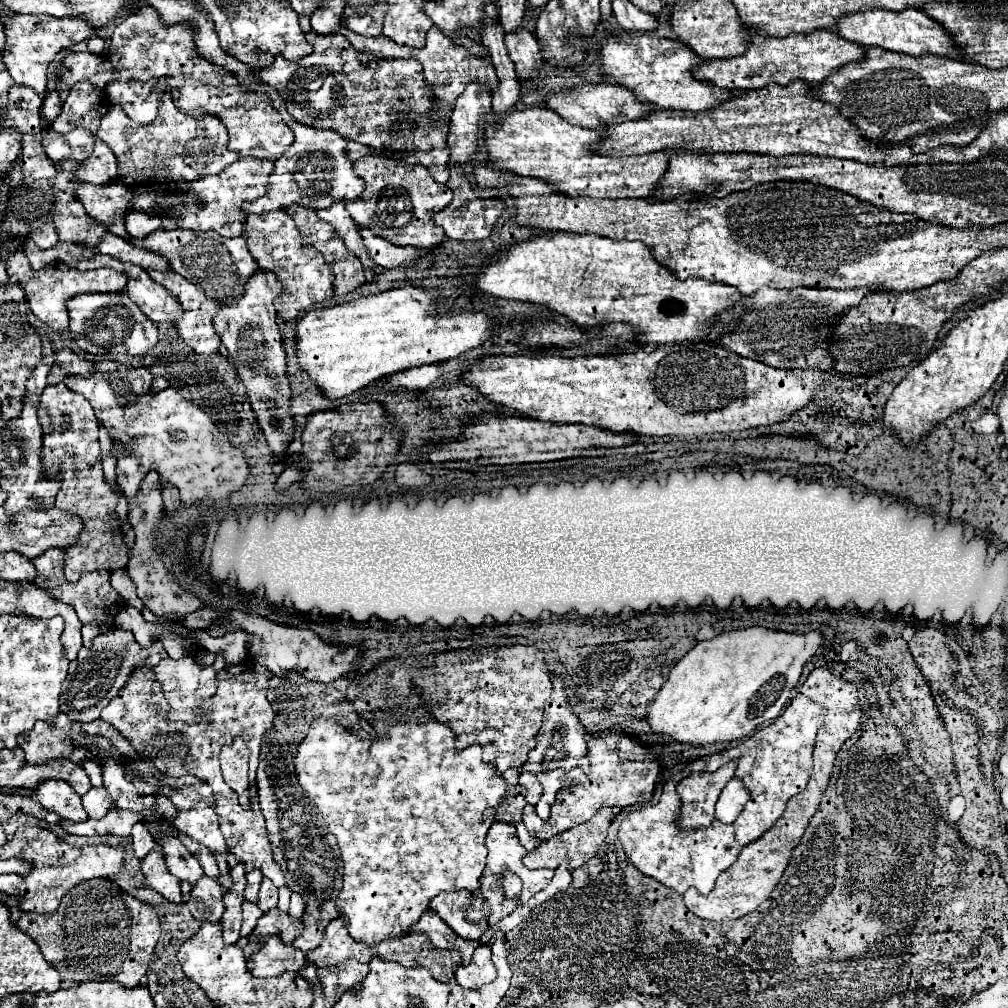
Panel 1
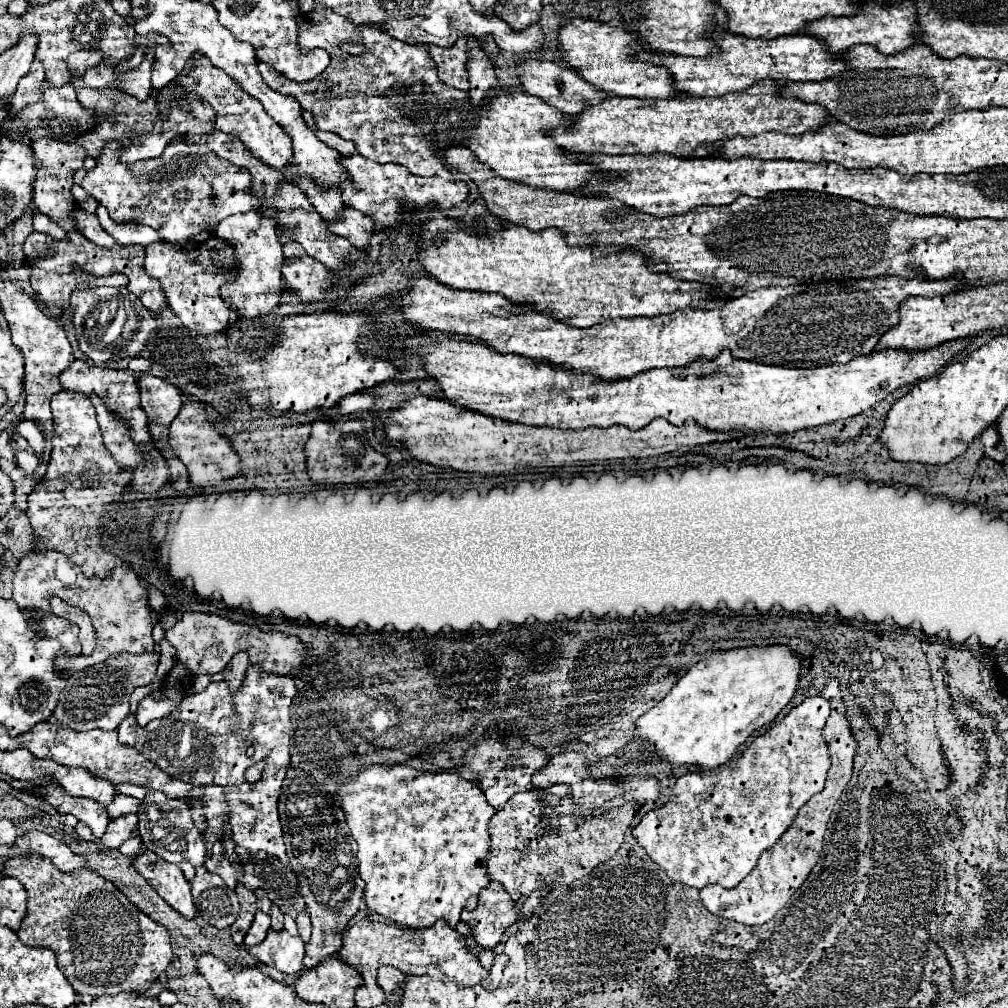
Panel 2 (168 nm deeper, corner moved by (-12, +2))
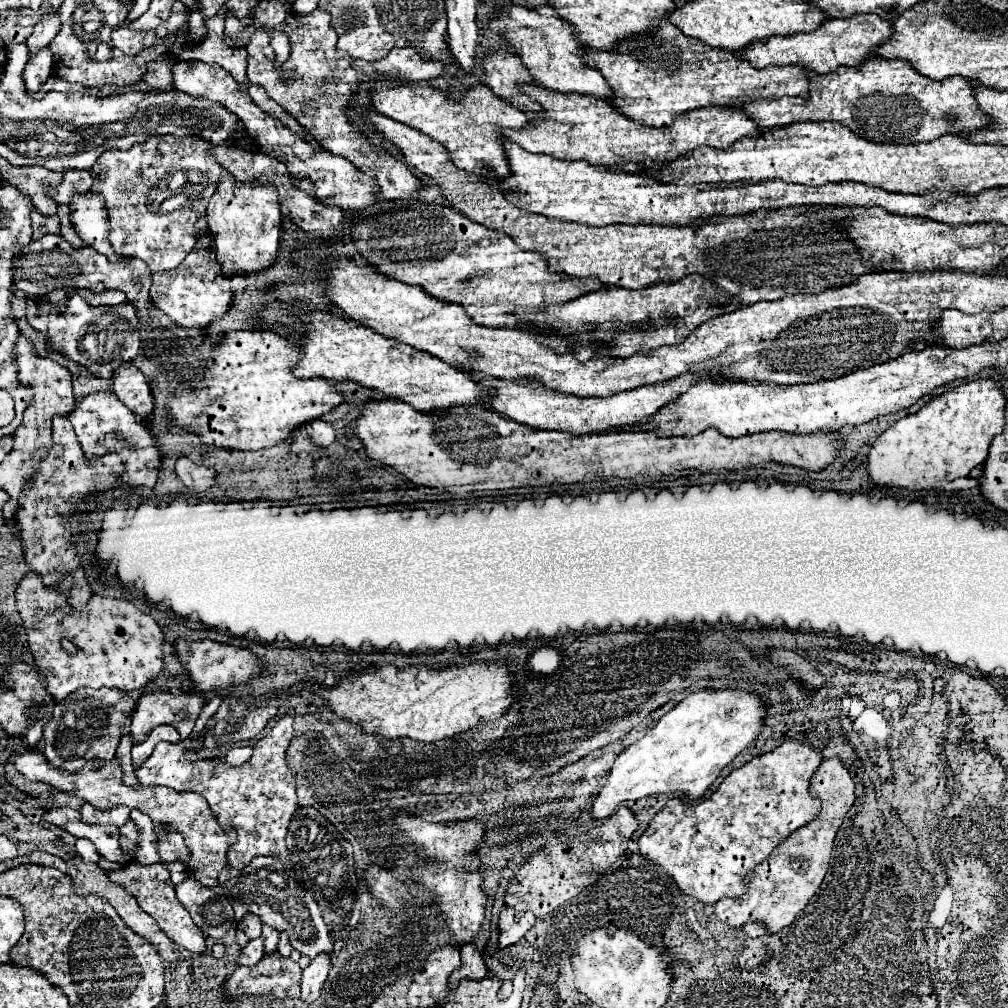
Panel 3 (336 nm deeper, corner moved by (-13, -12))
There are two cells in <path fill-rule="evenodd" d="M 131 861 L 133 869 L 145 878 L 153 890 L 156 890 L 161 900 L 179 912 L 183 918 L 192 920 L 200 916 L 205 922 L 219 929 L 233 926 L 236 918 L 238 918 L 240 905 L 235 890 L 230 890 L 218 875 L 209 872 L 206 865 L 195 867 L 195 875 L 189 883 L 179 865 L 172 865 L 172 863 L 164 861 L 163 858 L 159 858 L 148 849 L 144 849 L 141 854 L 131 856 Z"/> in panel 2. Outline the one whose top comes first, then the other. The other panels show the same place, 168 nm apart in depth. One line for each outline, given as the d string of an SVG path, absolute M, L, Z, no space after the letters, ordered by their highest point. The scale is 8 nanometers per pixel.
M148 849L131 856L132 867L145 878L161 900L179 912L183 918L196 919L197 908L191 896L191 886L179 865L172 865Z
M206 865L195 867L190 886L197 916L214 928L233 926L240 911L235 890L230 890L218 875L209 872Z

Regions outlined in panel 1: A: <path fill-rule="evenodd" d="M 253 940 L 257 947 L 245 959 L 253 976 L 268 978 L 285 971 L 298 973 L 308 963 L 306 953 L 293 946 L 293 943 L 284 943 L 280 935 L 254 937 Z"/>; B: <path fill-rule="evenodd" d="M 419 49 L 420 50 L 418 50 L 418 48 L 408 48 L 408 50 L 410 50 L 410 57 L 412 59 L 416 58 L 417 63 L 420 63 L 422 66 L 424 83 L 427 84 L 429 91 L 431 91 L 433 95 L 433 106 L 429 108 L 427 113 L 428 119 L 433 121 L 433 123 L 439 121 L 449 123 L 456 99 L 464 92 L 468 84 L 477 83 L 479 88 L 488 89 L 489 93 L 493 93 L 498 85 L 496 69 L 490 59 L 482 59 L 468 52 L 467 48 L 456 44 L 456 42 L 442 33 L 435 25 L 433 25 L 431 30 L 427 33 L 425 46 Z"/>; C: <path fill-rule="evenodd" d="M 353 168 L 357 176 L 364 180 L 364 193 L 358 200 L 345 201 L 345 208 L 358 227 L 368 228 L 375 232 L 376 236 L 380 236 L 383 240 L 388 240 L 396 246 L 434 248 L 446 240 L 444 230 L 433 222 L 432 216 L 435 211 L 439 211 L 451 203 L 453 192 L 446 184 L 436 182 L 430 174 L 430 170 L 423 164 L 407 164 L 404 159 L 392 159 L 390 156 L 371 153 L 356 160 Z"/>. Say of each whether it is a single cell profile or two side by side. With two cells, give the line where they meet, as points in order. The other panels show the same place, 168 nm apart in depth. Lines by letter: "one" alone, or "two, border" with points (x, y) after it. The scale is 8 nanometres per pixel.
A: one
B: one
C: one

